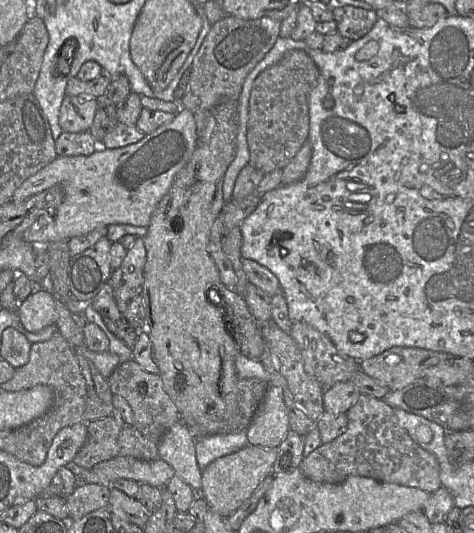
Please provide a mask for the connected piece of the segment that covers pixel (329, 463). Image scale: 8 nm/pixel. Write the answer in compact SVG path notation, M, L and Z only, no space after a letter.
M361 394L346 414L347 430L303 459L300 470L304 476L327 484L341 483L349 476L363 476L380 482L418 488L428 493L442 487L437 458L416 443L400 426L392 407L381 399Z

